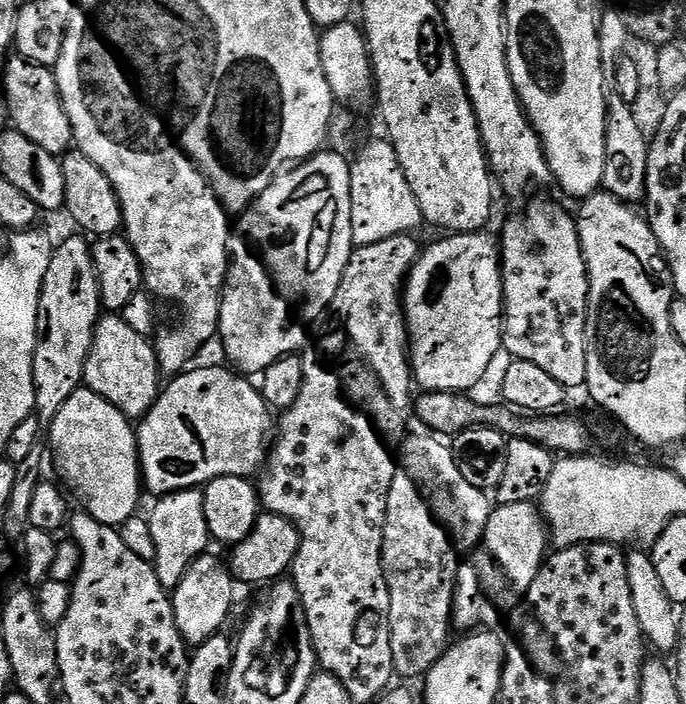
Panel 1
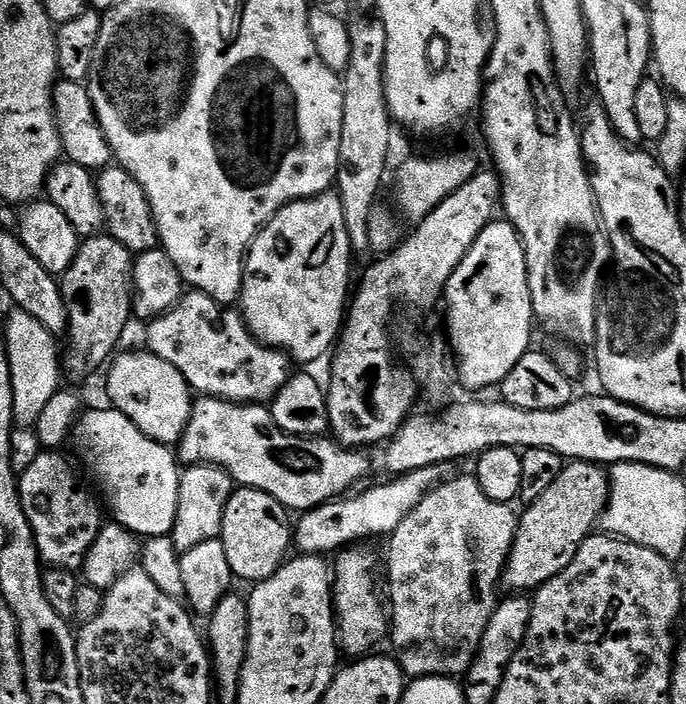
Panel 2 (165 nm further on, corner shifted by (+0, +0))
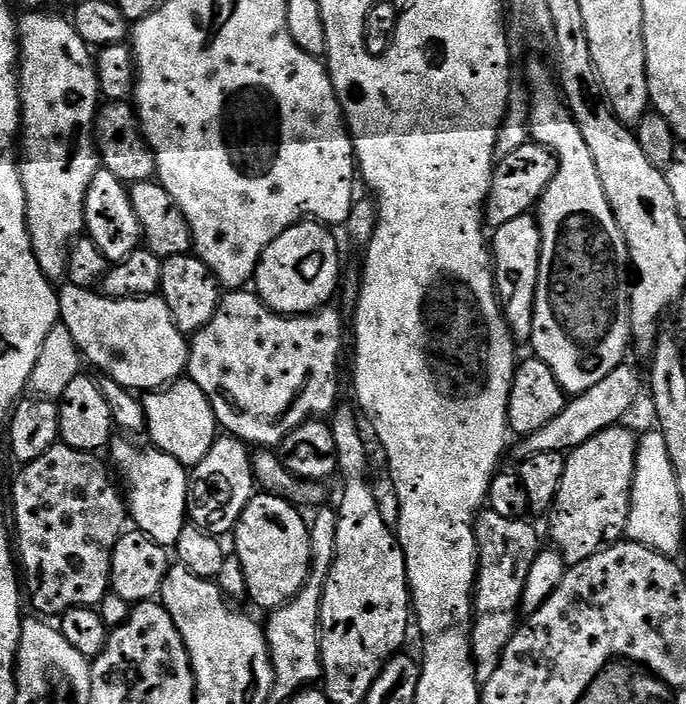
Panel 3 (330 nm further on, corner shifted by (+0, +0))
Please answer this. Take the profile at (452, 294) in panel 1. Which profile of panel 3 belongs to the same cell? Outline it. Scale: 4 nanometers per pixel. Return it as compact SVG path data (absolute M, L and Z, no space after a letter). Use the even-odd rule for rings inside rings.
M529 214L522 218L514 218L514 222L506 222L495 229L494 243L491 245L496 274L496 294L504 316L517 341L528 342L532 339L532 315L536 309L536 287L540 273L540 247L542 234L540 221L535 215Z

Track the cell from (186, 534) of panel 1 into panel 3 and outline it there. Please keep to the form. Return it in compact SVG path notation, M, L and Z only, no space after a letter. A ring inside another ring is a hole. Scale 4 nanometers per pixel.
M217 435L206 458L196 463L188 478L188 516L191 523L211 536L224 538L235 529L258 488L254 471L254 456L249 445L239 436Z

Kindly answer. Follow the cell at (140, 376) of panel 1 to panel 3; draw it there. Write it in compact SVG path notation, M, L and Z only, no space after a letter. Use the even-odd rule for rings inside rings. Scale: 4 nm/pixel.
M181 378L174 386L145 395L142 403L147 416L147 435L152 435L151 443L158 446L161 452L168 452L170 458L181 461L189 470L206 458L210 445L216 441L218 425L206 394L192 379Z

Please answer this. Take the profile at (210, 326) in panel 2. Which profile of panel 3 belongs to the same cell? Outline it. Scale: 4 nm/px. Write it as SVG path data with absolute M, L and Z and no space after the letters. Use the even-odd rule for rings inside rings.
M228 290L220 297L220 305L214 314L214 318L210 318L210 322L206 322L206 326L202 326L202 330L191 333L190 343L188 346L188 367L187 375L193 382L202 389L206 394L209 404L212 405L214 414L216 415L217 425L225 433L239 436L241 440L249 445L259 446L264 450L272 450L281 445L283 440L290 435L292 431L298 428L302 423L316 418L324 418L336 411L340 396L340 355L344 352L344 320L338 313L332 309L332 306L325 306L315 314L305 314L302 316L281 316L279 312L273 312L272 309L264 305L264 301L256 295L252 290Z

